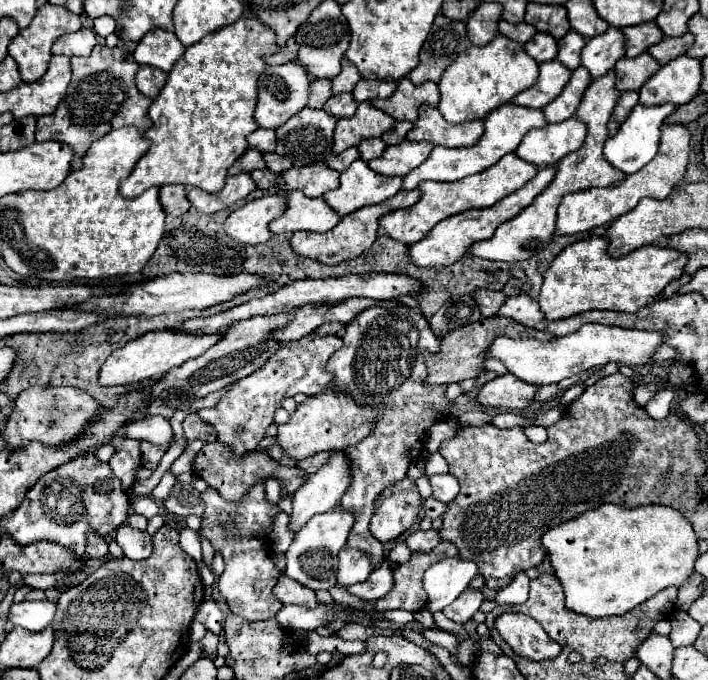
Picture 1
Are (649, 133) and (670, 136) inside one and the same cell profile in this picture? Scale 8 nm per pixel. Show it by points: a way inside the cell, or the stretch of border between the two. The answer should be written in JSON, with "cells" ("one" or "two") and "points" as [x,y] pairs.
{"cells":"two","points":[[627,175],[637,173],[637,171],[640,171],[649,161],[655,158],[659,150],[661,129],[665,123]]}

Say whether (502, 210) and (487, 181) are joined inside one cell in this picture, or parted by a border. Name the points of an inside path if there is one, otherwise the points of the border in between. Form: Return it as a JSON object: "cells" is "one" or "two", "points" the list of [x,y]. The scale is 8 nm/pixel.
{"cells":"two","points":[[459,213],[492,207],[497,201],[509,195],[509,193],[514,193],[517,189],[521,189],[531,179]]}

